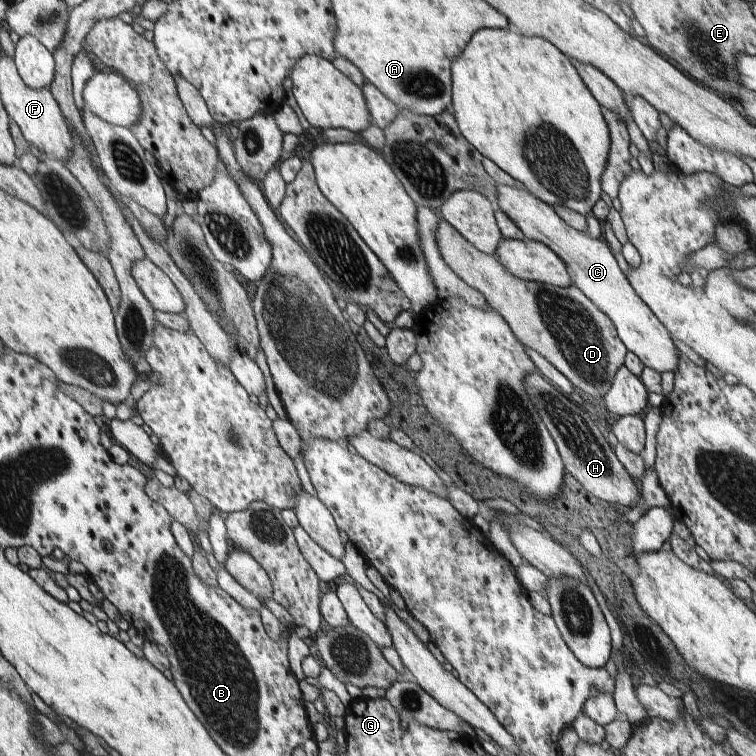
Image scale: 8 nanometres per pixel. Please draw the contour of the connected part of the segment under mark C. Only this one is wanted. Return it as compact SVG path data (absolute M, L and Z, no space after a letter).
M498 184L498 200L495 208L500 208L521 229L526 239L548 245L565 261L569 266L569 272L573 274L574 286L612 320L618 337L626 349L636 354L644 367L652 368L660 374L664 372L675 374L680 366L678 348L662 322L632 290L630 282L626 282L626 276L614 258L606 239L591 238L586 233L571 228L562 220L556 209L534 197L526 188Z

